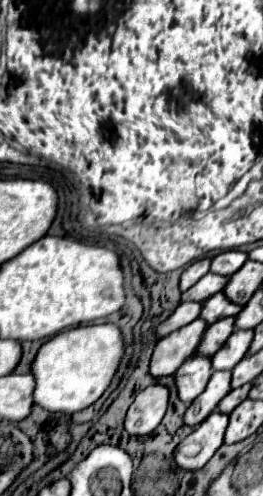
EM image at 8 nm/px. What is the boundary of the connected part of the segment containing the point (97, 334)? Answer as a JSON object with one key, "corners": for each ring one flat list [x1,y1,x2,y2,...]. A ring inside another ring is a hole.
{"corners":[[86,324,62,330,54,338,48,338,36,352,30,374,36,382,32,400,48,412,74,414,94,404,108,388,112,376,118,370,122,358,122,334,114,324]]}

